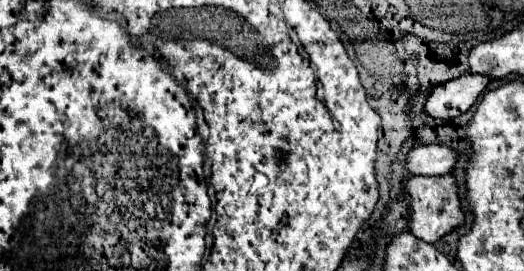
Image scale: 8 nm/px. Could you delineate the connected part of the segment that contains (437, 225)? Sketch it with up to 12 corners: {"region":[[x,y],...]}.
{"region":[[452,173],[412,177],[410,231],[426,243],[464,225]]}

